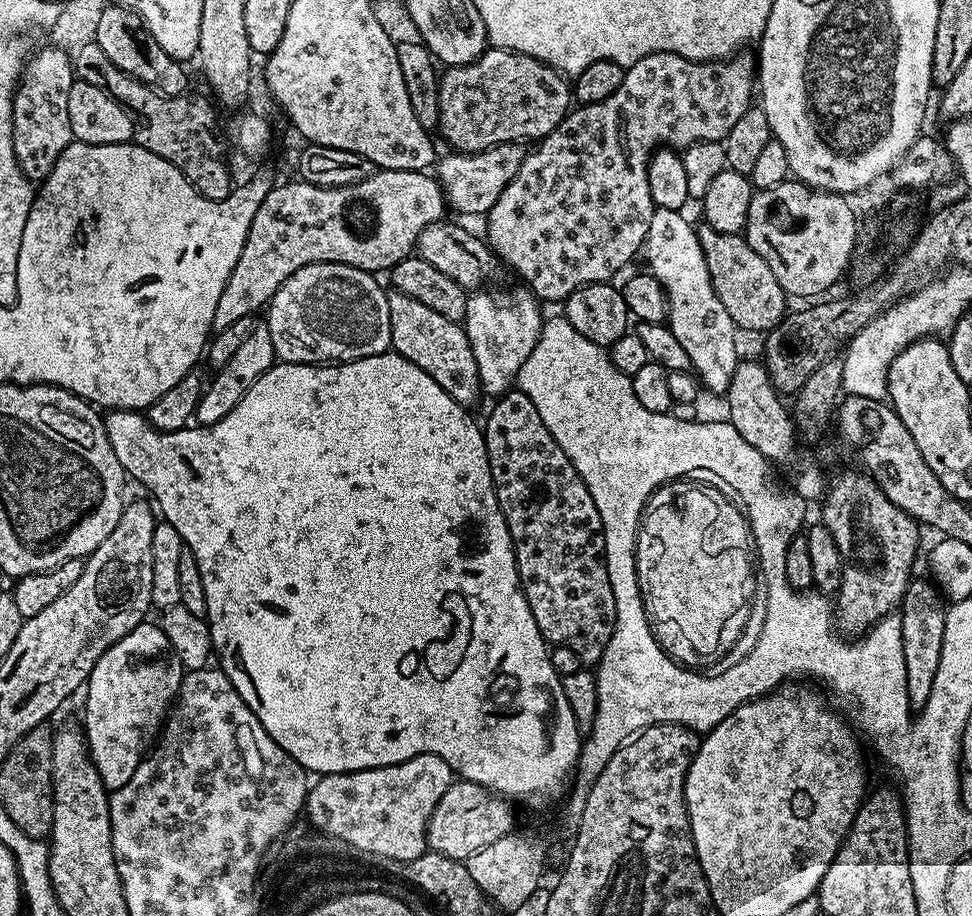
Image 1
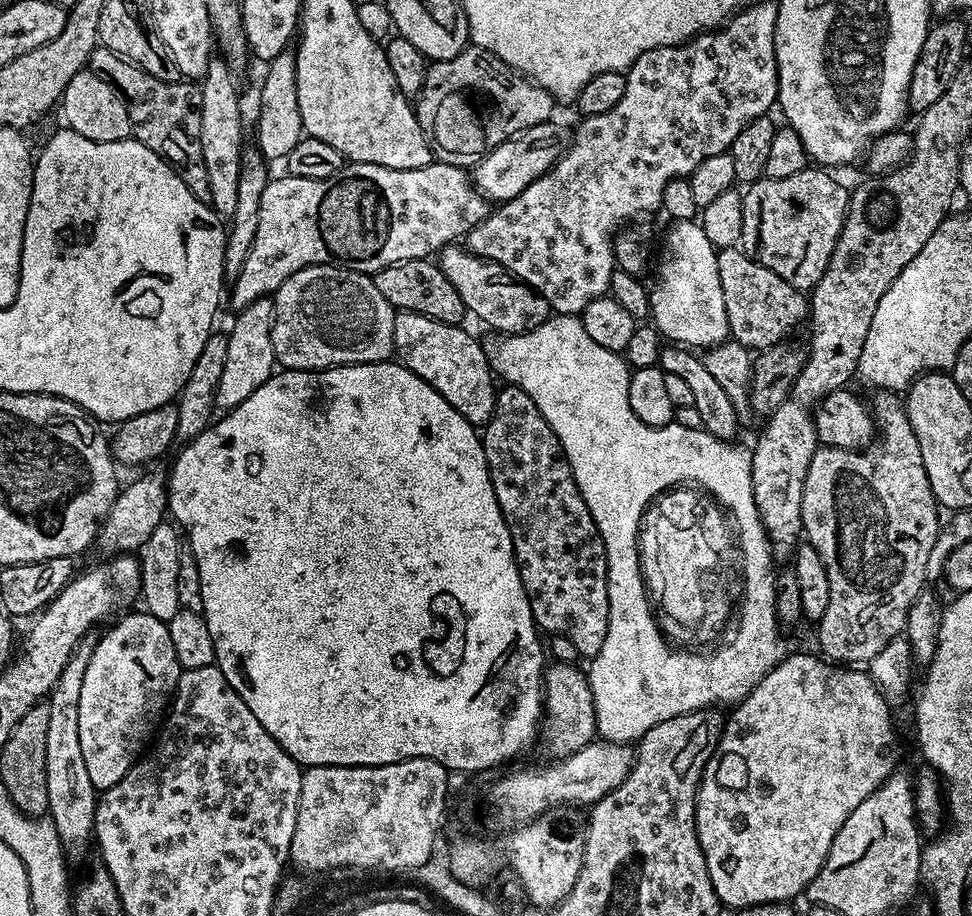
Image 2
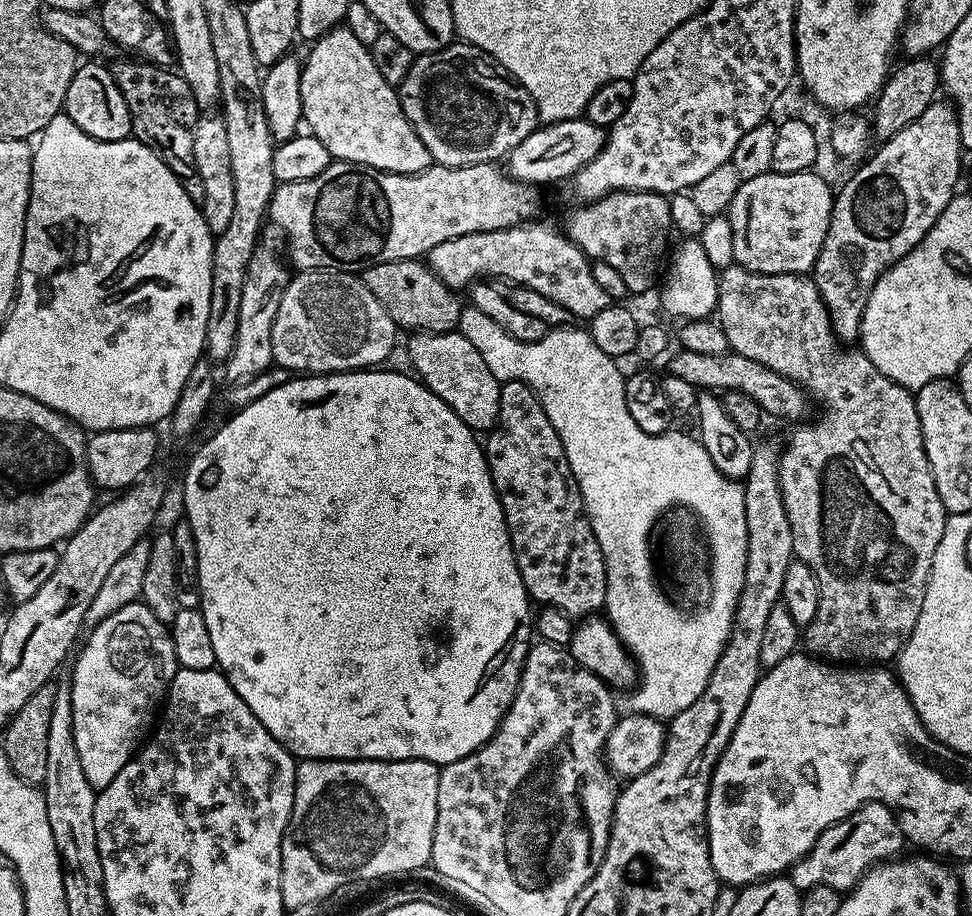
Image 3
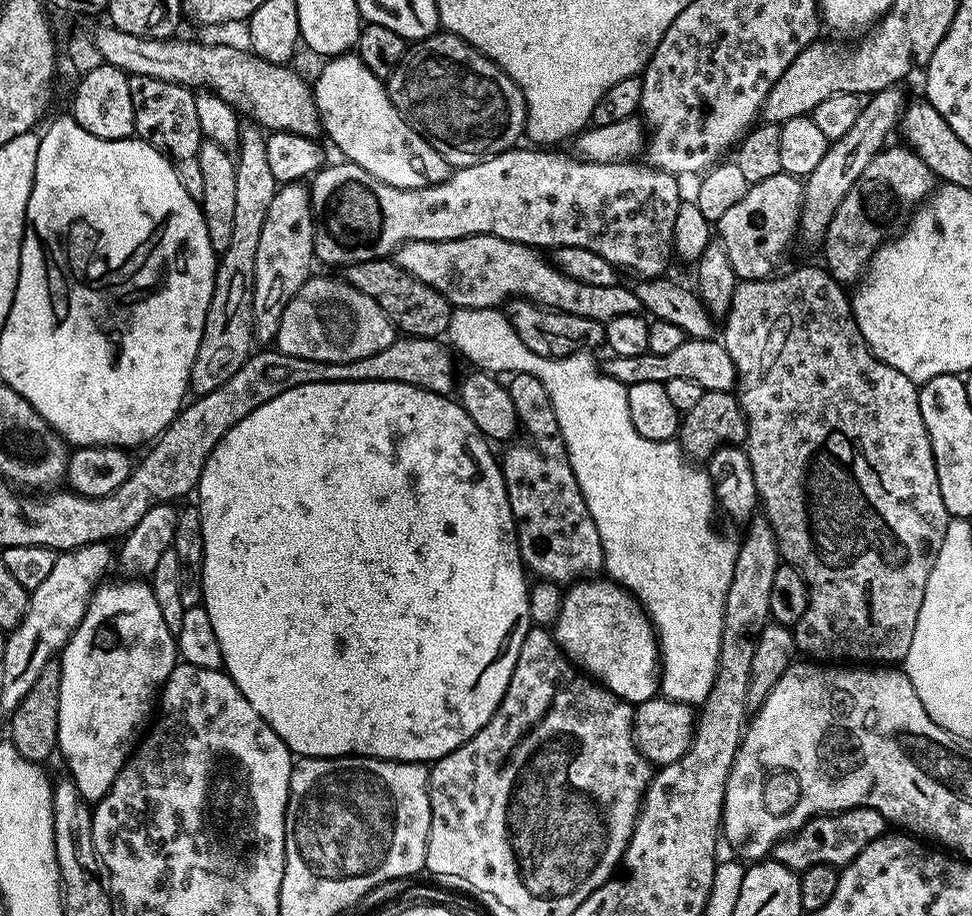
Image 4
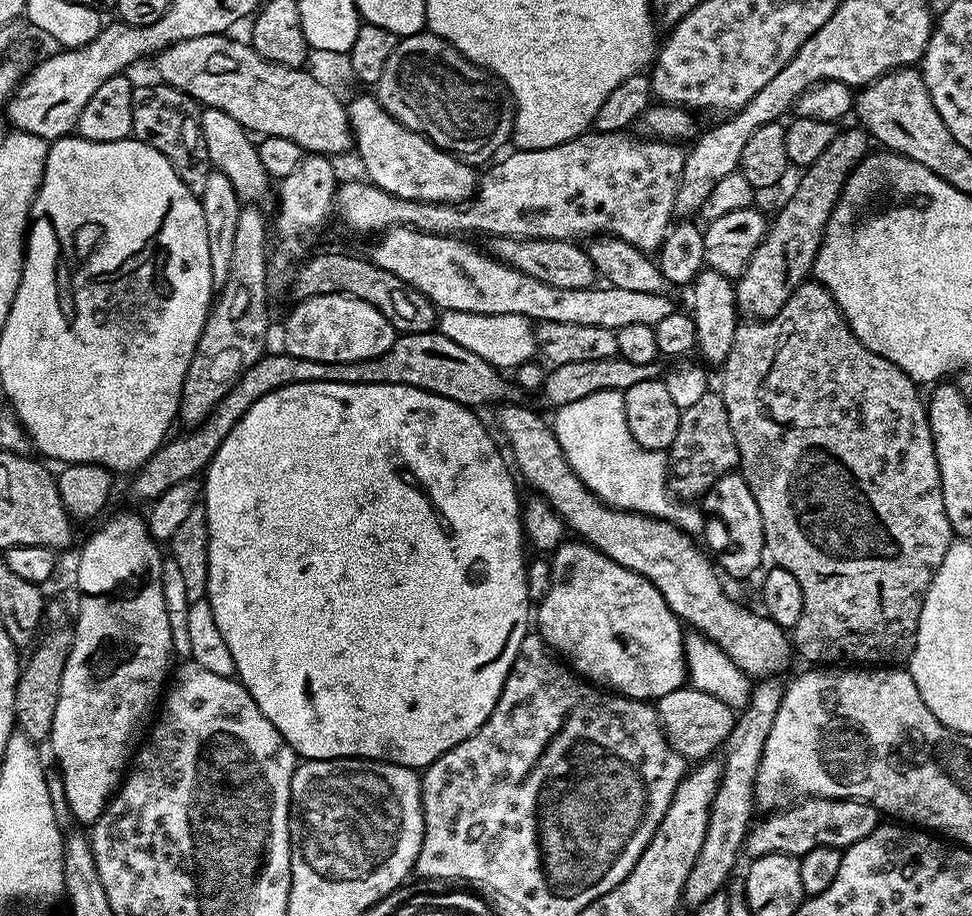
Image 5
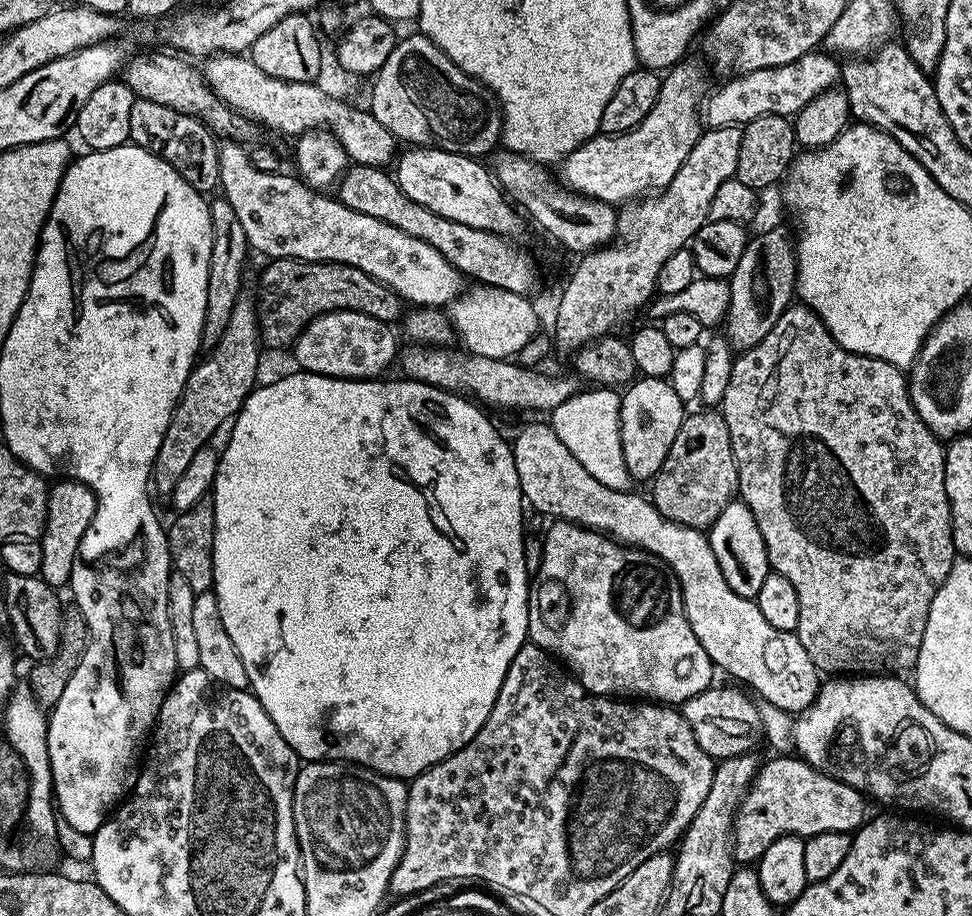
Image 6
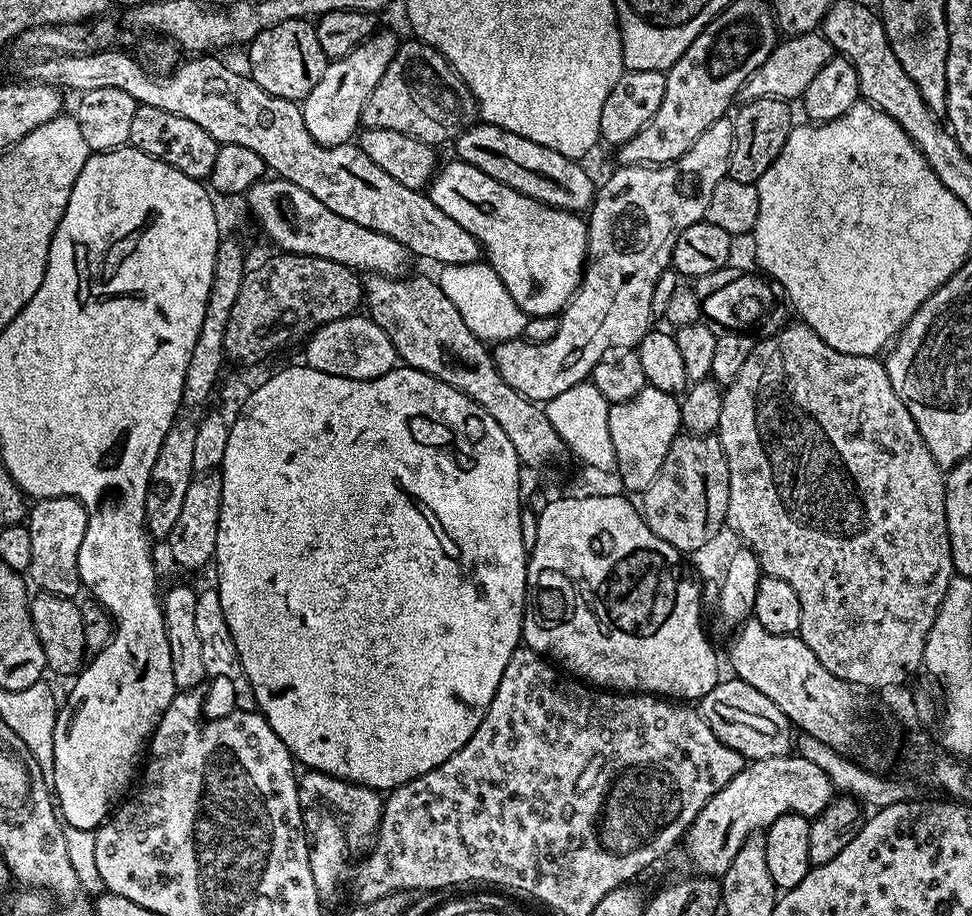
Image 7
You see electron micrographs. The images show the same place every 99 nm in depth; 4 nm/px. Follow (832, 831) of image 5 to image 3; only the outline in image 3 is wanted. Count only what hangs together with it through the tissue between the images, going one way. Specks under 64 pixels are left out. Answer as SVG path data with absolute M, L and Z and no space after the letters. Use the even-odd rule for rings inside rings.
M862 804L857 812L851 812L845 820L831 824L820 835L803 860L792 865L790 879L801 894L814 886L830 886L834 891L844 894L855 888L868 869L899 857L900 847L905 847L905 844L904 831L886 805Z

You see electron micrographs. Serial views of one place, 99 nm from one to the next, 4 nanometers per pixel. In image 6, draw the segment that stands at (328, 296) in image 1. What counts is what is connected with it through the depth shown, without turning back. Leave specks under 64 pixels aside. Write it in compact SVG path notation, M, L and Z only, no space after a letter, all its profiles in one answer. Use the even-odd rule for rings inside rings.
M324 312L314 318L300 331L300 336L295 342L297 369L313 372L319 376L338 376L345 380L366 380L379 377L388 367L393 367L398 356L396 336L391 332L389 325L378 318L370 318L361 312Z

